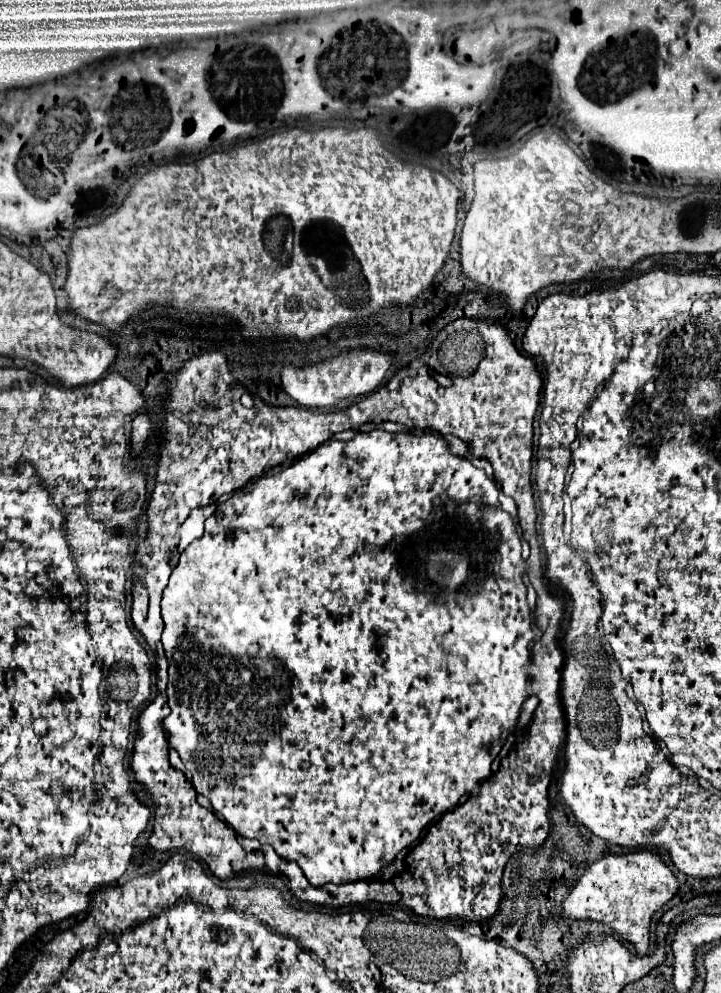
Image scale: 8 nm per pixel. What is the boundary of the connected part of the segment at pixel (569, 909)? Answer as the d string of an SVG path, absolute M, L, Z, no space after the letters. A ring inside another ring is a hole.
M645 848L645 850L637 850L637 852L629 852L629 854L609 854L609 858L601 858L595 864L591 864L591 868L587 868L587 872L581 876L577 886L571 890L571 894L563 902L563 912L561 914L567 920L573 920L573 922L575 920L603 922L603 924L611 926L613 934L631 942L639 956L645 956L647 948L649 948L651 918L677 892L679 892L679 882L677 882L675 874L671 872L671 868L663 862L663 858L657 850L647 850Z

